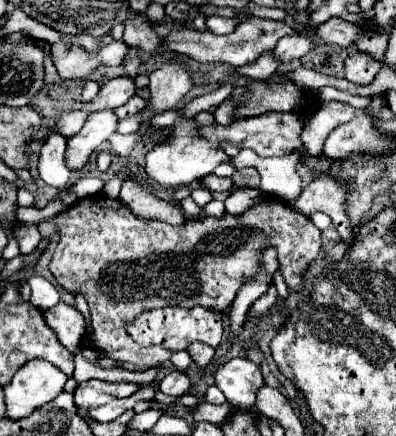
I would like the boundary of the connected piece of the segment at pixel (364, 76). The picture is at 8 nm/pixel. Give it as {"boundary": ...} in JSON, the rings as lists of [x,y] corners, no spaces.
{"boundary":[[[355,51],[345,61],[345,79],[355,85],[369,85],[377,73],[379,73],[379,61],[375,61],[367,53]]]}

